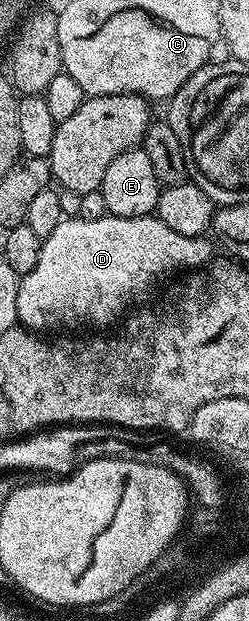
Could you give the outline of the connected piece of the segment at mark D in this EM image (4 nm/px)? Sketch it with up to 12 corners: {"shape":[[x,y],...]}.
{"shape":[[156,214],[62,218],[21,276],[34,333],[118,320],[214,247]]}

